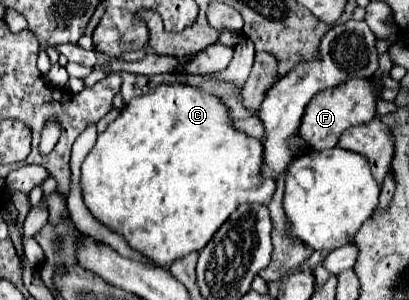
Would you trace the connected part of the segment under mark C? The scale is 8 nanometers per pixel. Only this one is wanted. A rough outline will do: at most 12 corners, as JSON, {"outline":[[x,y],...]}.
{"outline":[[161,83],[81,165],[99,223],[169,267],[241,203],[263,141]]}

